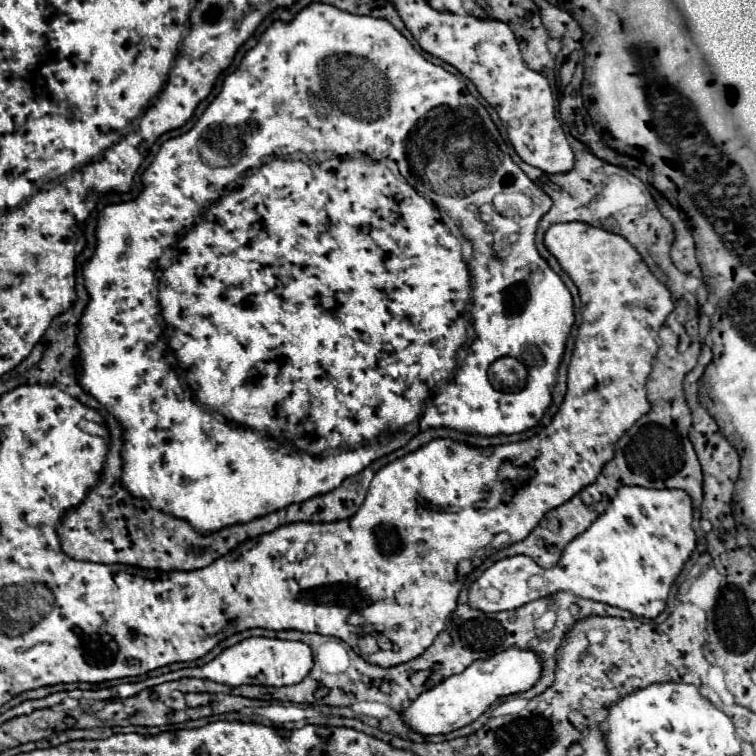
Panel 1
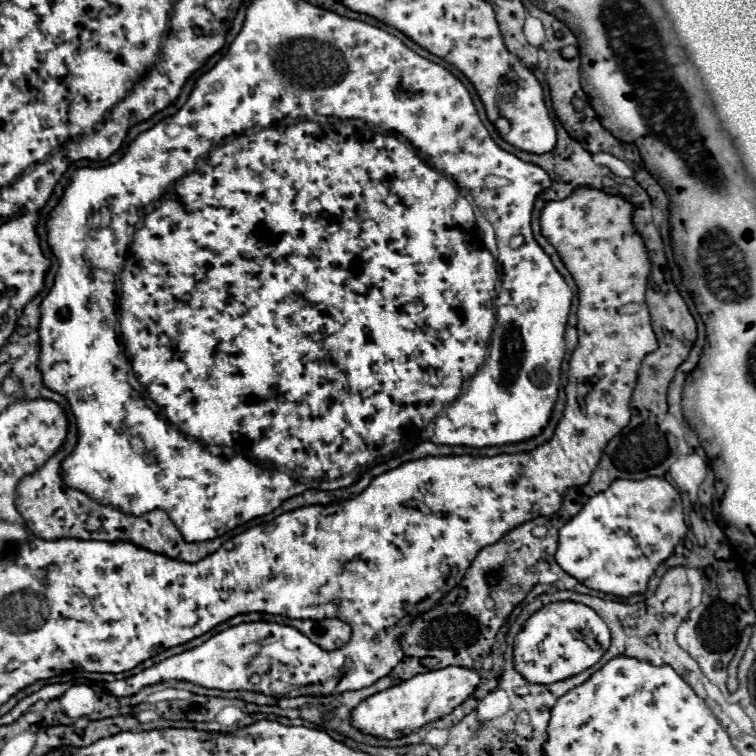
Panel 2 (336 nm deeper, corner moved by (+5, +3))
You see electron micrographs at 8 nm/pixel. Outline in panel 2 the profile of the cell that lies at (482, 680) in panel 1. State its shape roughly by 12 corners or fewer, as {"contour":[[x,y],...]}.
{"contour":[[460,666],[368,696],[352,726],[400,738],[452,712],[480,678]]}

